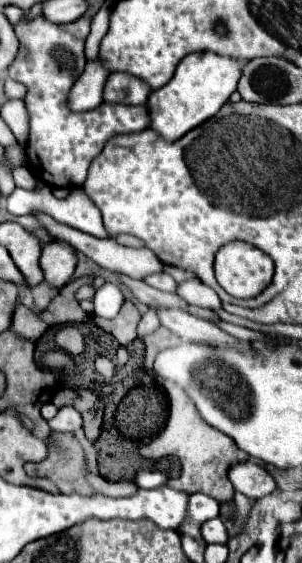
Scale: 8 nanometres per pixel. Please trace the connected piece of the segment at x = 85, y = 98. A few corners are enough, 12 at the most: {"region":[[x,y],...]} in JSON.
{"region":[[87,63],[67,107],[75,113],[101,105],[109,71]]}

